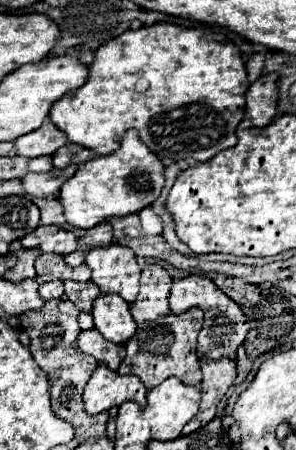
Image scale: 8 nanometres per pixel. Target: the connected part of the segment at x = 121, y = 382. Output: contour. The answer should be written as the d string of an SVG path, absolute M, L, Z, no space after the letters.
M99 365L83 391L83 405L89 415L97 415L121 405L123 401L135 401L139 407L145 407L145 395L147 389L135 375L121 377L109 367Z

